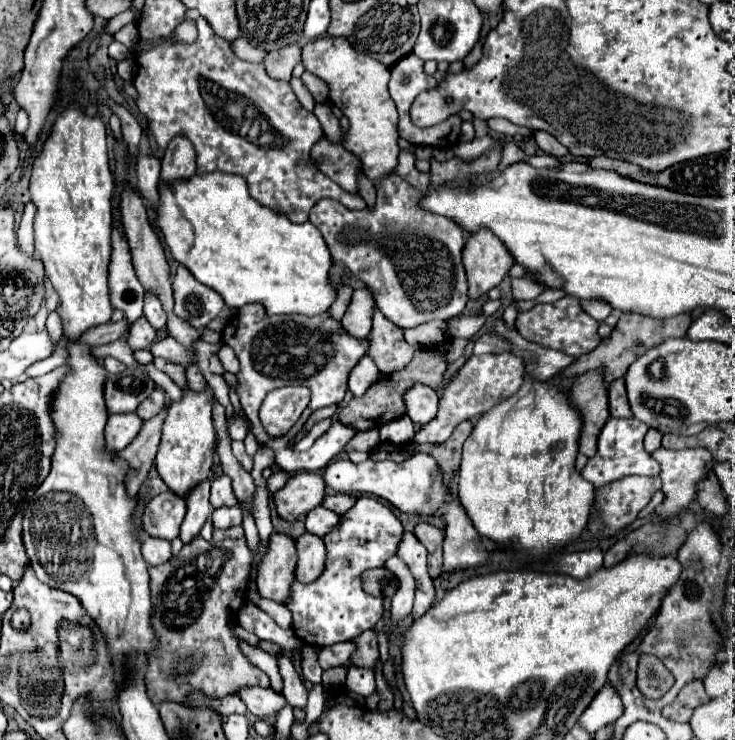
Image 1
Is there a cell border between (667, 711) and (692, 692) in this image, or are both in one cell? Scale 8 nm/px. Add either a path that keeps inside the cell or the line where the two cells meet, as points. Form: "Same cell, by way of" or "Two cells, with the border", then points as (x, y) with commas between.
Same cell, by way of (678, 704)

